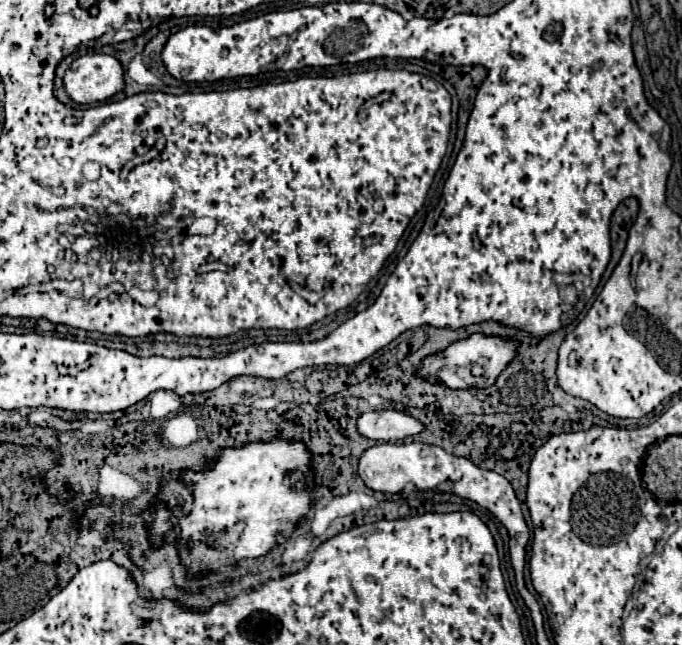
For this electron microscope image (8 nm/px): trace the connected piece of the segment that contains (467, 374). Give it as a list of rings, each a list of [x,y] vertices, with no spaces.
[[[475,333],[473,337],[453,343],[445,351],[423,359],[419,375],[429,379],[431,383],[443,381],[451,389],[467,389],[467,387],[489,387],[495,383],[497,375],[507,367],[509,361],[515,357],[515,343],[509,339],[499,339],[499,337],[485,337],[481,333]]]

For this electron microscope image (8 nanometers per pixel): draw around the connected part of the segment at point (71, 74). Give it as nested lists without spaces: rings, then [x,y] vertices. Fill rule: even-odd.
[[[103,53],[83,55],[71,63],[63,83],[67,95],[75,103],[101,103],[125,87],[121,63]]]

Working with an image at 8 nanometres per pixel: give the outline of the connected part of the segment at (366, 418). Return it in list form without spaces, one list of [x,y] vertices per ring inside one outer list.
[[[367,411],[357,417],[355,425],[363,437],[391,443],[423,431],[423,423],[401,411]]]

